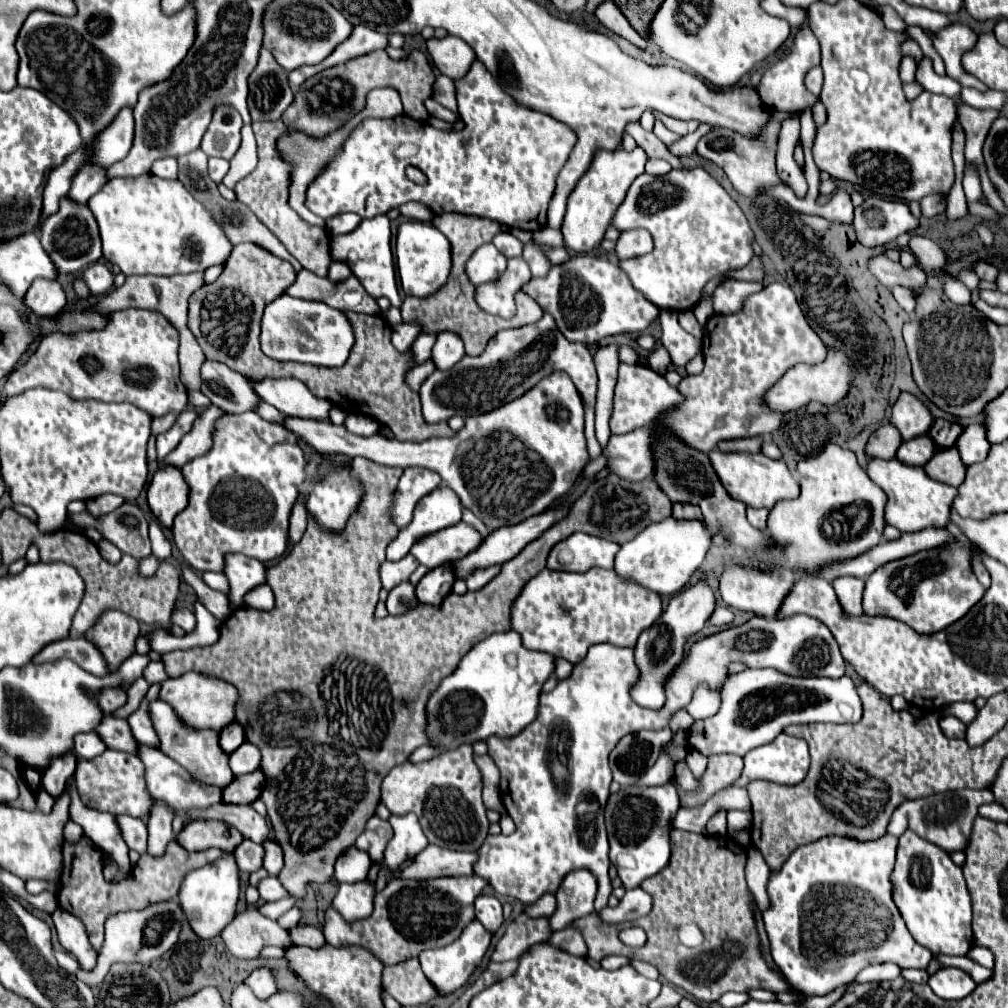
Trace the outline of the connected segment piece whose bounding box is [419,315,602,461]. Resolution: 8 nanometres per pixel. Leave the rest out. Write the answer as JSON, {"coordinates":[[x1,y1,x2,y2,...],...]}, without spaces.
{"coordinates":[[543,315,541,321,519,327,505,329,491,337,487,349,479,357,465,355,457,365,447,371,437,371,429,375,421,385,421,403,423,417,427,423,447,421,453,415,469,417,493,411,529,391,551,371,565,371,575,387,581,393,585,411,585,437,591,461,602,454,602,447,595,436,595,391,597,391,597,373,593,357,583,343,575,343,575,351,569,351,569,341,557,331,551,315]]}

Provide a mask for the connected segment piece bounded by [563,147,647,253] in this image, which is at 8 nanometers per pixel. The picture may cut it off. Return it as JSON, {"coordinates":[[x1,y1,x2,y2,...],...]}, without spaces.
{"coordinates":[[635,147,633,151,625,151,625,149,595,151,591,167,579,179,575,191,569,195,567,201,567,213,563,221,563,237,567,247,571,247,577,253,587,253,599,245,599,241,605,235,605,229,613,219,613,213,625,199,629,185,645,171,645,161,647,155,641,147]]}

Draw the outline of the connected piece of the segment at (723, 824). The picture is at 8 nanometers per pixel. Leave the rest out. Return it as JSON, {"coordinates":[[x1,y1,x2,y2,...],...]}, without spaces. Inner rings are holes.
{"coordinates":[[719,811,717,815,713,815,707,823,707,833,715,833,715,835,725,835,727,833,727,819,725,819,725,811]]}

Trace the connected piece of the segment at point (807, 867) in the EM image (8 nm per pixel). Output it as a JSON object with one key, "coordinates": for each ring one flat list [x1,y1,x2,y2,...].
{"coordinates":[[829,835,795,849,781,871,771,873,767,885,771,905,767,911,763,911,765,931,769,937,773,961,797,991,803,991,805,995,827,995,833,989,853,981,861,969,873,963,893,961,903,969,925,969,929,965,933,953,911,937,891,897,891,871,895,865,895,851,895,835,885,835,881,839,865,843,849,837]]}

